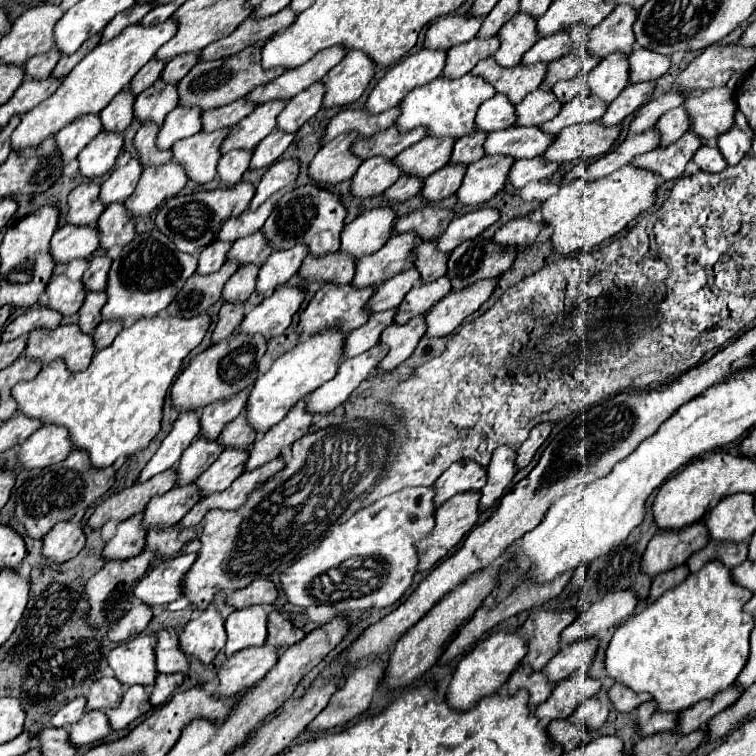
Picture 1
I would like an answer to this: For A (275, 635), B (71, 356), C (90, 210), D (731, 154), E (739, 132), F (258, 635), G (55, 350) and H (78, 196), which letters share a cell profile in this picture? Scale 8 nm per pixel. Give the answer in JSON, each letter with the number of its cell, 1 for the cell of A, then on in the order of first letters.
{"A":1,"B":2,"C":3,"D":4,"E":4,"F":5,"G":2,"H":3}

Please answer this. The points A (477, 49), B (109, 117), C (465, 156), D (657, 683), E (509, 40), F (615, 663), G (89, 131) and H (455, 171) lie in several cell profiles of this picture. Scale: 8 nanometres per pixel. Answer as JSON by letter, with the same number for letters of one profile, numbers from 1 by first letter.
{"A":1,"B":2,"C":3,"D":4,"E":5,"F":4,"G":6,"H":7}

